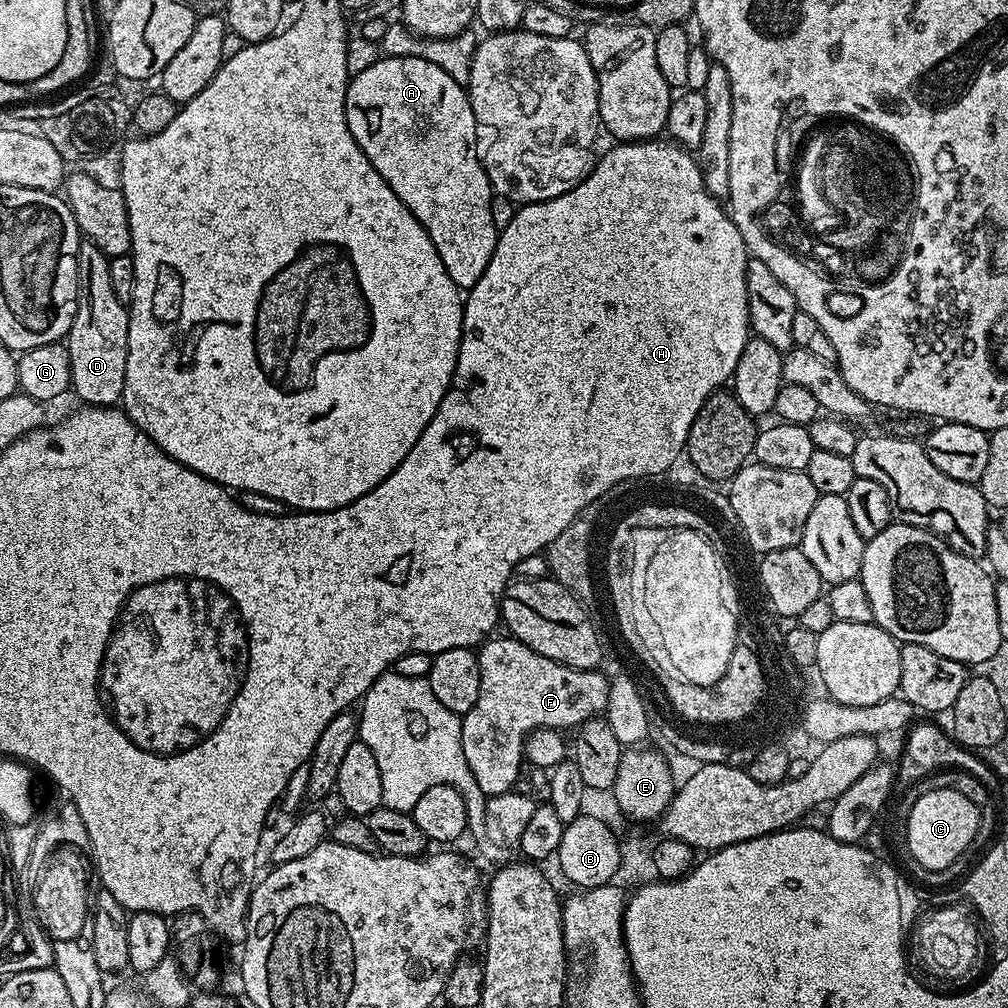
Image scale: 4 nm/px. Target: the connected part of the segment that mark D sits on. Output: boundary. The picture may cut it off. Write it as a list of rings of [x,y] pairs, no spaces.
[[[81,243],[76,256],[80,275],[80,302],[76,306],[72,329],[66,337],[70,354],[71,391],[88,406],[116,406],[121,403],[126,382],[128,357],[128,308],[118,302],[110,282],[109,257],[98,246]]]

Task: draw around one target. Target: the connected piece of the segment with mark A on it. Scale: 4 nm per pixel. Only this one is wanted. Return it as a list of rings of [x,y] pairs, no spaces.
[[[384,56],[373,62],[369,68],[353,75],[346,90],[346,122],[354,142],[370,158],[374,170],[386,178],[390,190],[422,222],[446,266],[446,274],[457,288],[472,288],[482,278],[490,258],[494,254],[498,230],[494,218],[490,218],[492,205],[492,183],[476,154],[476,119],[468,101],[465,85],[454,82],[446,70],[434,66],[421,56]]]

